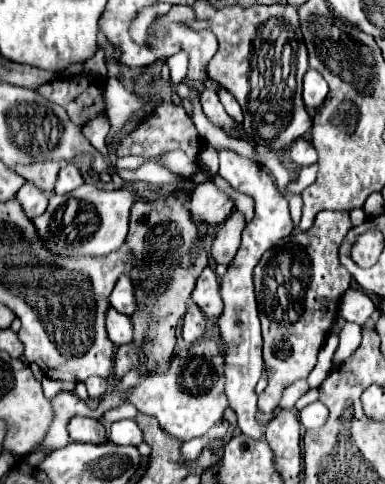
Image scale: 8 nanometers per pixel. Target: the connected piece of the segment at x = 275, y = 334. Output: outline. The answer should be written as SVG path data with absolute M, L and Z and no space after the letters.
M324 210L310 230L294 230L266 250L254 268L254 288L262 320L264 366L268 388L260 394L260 410L270 414L278 408L282 390L298 378L306 378L316 366L316 356L340 310L340 294L352 284L352 276L338 262L338 246L350 224L348 212Z

